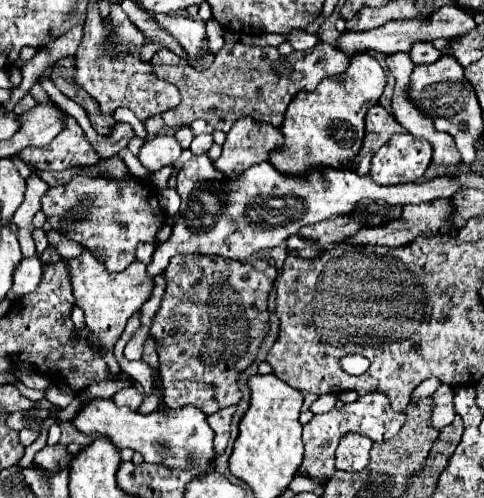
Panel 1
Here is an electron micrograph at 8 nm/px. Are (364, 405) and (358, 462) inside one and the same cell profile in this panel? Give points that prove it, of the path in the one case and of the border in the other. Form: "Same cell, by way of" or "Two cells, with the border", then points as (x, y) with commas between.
Two cells, with the border (338, 471), (334, 465), (334, 457), (340, 439), (344, 435), (348, 433), (361, 433), (371, 438), (374, 443)

